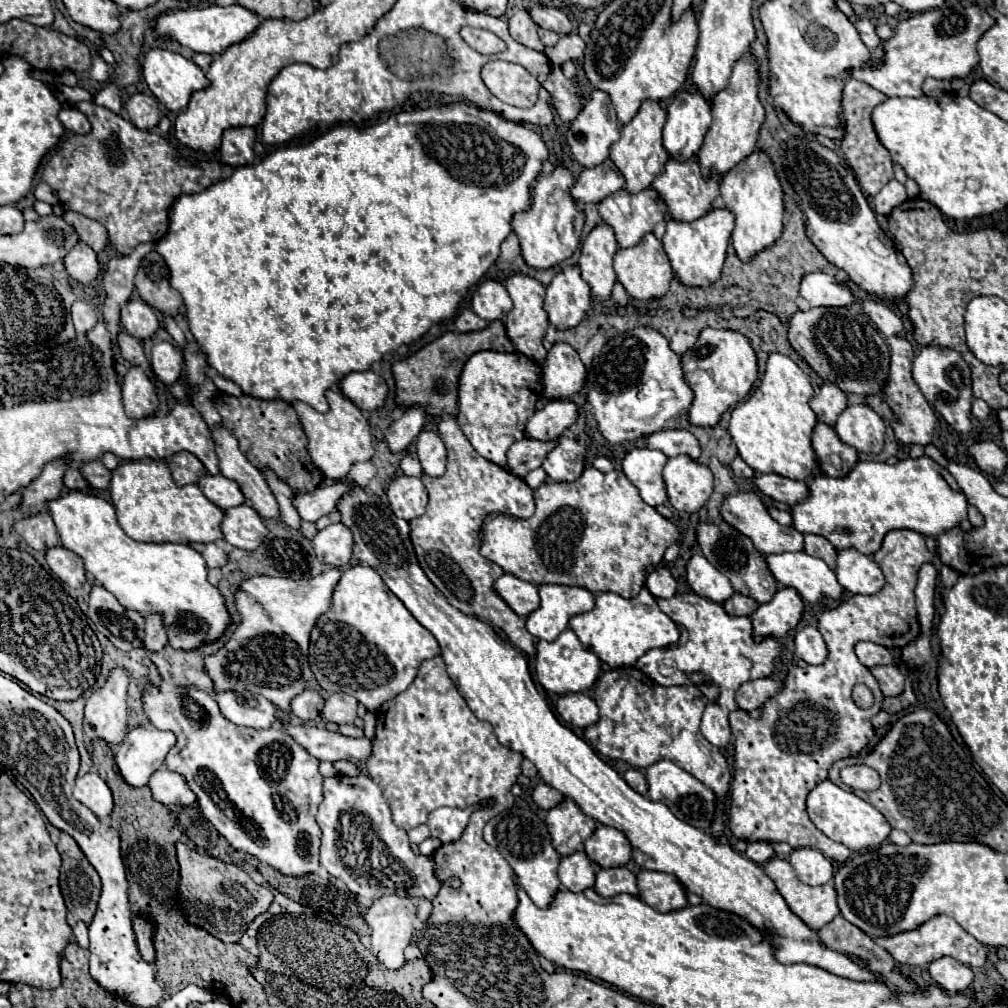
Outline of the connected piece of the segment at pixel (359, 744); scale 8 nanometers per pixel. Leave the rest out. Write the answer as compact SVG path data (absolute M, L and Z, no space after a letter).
M280 720L282 730L296 740L310 756L318 760L348 760L356 766L362 766L372 752L372 742L366 738L348 738L338 732L328 732L324 726L302 724L302 722L284 722Z

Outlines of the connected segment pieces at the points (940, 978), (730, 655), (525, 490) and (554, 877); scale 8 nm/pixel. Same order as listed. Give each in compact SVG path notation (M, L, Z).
M942 956L940 960L932 960L932 964L928 964L928 972L930 972L932 980L938 982L950 994L964 992L972 984L972 978L974 978L974 974L968 966L960 964L958 960L952 960L948 956Z
M694 592L676 594L668 600L656 598L656 604L668 618L674 620L680 630L680 640L670 648L648 650L636 662L636 668L640 668L662 686L681 686L691 682L716 686L720 690L718 700L706 706L700 730L704 738L714 746L726 746L730 742L728 714L738 708L735 702L738 686L748 680L770 676L774 670L774 660L780 654L780 646L774 638L754 642L750 618L728 616L720 604Z
M454 418L438 422L438 434L444 440L448 452L446 474L440 478L422 476L428 490L428 504L424 516L410 522L412 544L420 566L432 584L450 600L454 608L464 614L478 616L484 622L498 626L506 632L508 640L528 656L536 654L536 640L524 628L524 618L520 618L504 600L494 592L494 582L504 574L504 570L486 560L480 554L480 530L482 522L490 512L504 512L516 518L530 518L534 514L532 488L508 470L488 462L468 442Z
M514 806L510 810L494 816L484 826L484 840L492 848L496 848L504 856L504 860L512 866L512 870L518 876L520 886L526 890L530 900L538 908L548 908L548 904L552 904L556 892L560 890L560 882L558 882L560 856L552 848L546 824L532 810Z

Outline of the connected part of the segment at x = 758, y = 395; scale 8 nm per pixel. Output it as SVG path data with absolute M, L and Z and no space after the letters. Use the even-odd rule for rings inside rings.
M774 352L768 356L764 378L748 400L738 404L730 416L730 436L738 446L742 460L760 474L780 474L792 480L806 480L816 472L816 456L810 434L816 426L816 414L808 406L814 390L808 376L788 356Z

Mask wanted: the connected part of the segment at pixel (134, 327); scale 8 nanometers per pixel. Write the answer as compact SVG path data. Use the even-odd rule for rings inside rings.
M132 300L122 308L120 324L128 334L132 334L138 340L150 338L160 328L154 310L142 300Z

